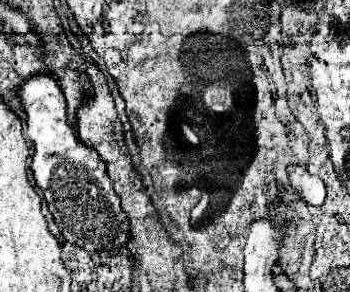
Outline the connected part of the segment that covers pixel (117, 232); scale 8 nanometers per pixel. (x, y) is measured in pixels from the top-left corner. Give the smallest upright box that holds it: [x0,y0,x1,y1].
[19,76,131,252]

